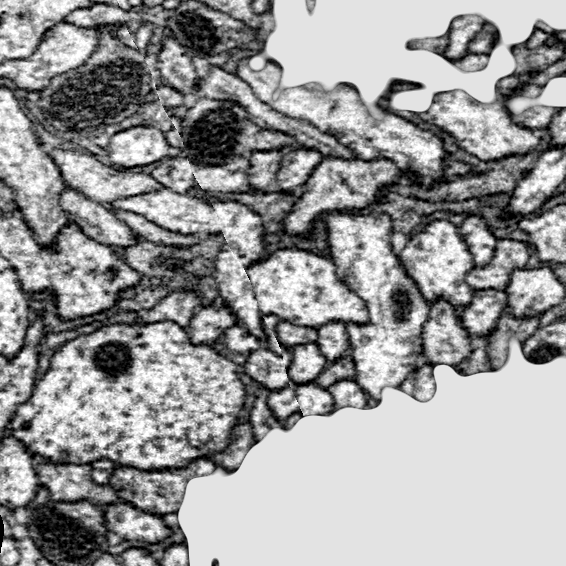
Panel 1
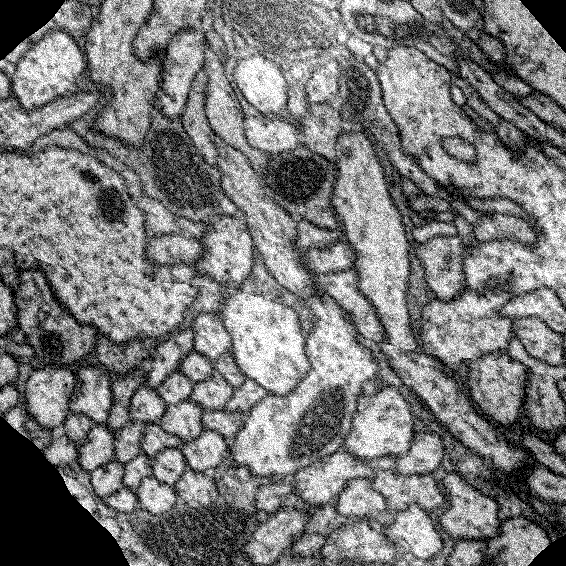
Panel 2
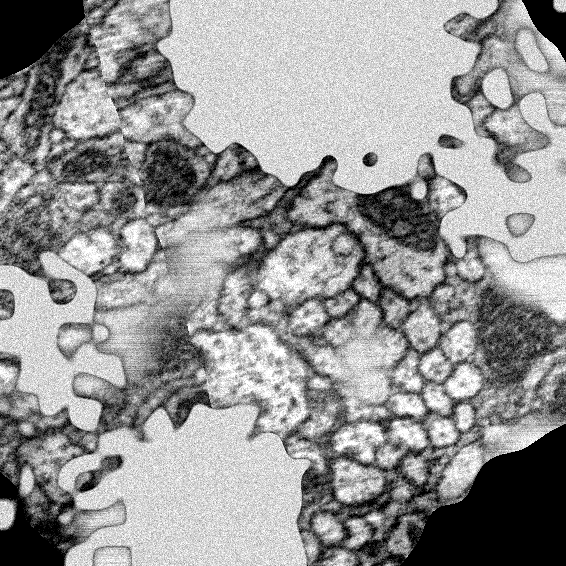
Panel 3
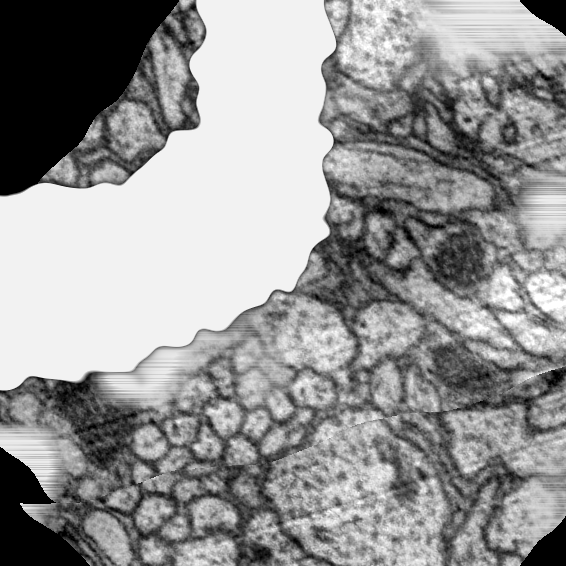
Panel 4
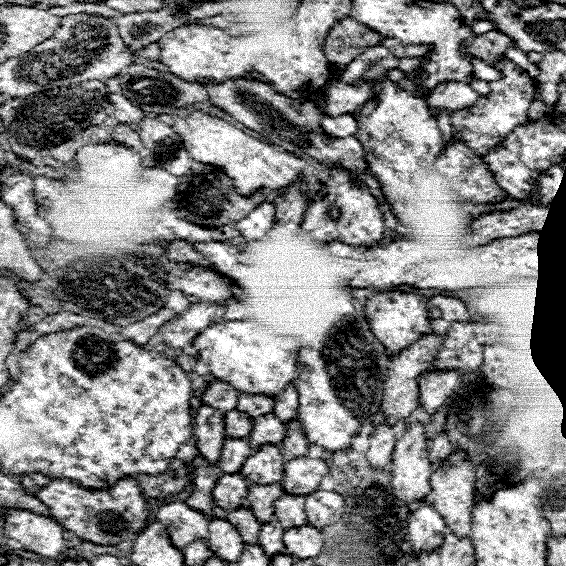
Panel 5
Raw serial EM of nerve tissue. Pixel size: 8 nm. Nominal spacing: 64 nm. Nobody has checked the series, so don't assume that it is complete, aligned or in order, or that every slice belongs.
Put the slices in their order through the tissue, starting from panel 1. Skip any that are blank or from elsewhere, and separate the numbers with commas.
1, 4, 2, 3, 5

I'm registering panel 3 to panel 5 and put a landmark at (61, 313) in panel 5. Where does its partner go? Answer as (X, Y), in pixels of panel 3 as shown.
(143, 394)

